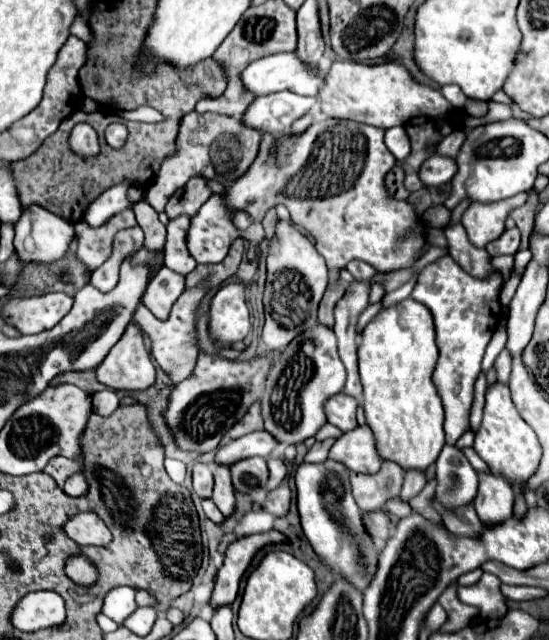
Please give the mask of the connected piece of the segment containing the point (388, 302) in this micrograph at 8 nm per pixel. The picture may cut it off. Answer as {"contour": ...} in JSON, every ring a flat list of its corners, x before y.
{"contour":[[408,281,403,286,394,290,392,292,386,292,385,295,382,297,382,309,385,307,390,307,392,305,397,304,399,301,410,297,414,288,414,283,412,281]]}

